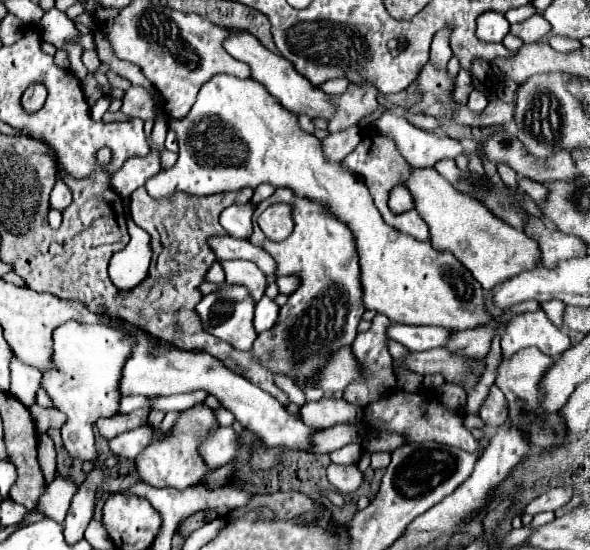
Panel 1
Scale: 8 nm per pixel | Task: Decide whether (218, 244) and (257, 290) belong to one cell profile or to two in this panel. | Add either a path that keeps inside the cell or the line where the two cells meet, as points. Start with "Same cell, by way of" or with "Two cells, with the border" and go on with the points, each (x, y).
Two cells, with the border (222, 263), (235, 259), (252, 261), (258, 265), (258, 268), (268, 278)

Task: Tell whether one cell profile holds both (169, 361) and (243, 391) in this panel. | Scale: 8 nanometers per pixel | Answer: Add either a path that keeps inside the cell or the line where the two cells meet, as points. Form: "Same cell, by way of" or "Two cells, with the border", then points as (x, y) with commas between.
Same cell, by way of (203, 379)

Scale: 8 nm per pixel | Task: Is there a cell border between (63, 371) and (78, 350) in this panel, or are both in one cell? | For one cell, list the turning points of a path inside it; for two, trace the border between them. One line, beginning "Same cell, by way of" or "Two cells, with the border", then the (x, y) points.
Same cell, by way of (72, 361)

